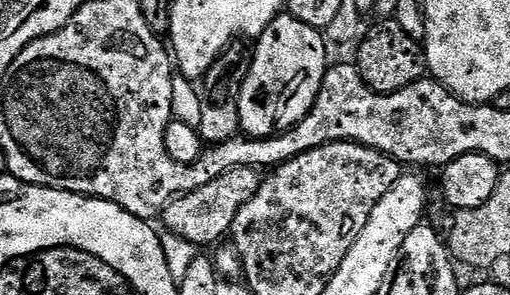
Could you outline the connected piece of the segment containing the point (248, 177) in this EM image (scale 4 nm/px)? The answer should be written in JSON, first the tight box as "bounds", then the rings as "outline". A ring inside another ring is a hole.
{"bounds":[160,167,263,249],"outline":[[[237,167],[231,171],[226,171],[216,181],[208,181],[208,185],[200,185],[200,189],[192,189],[183,195],[175,195],[160,212],[160,220],[166,226],[165,230],[169,234],[182,238],[186,242],[194,244],[198,249],[206,249],[209,243],[217,244],[218,238],[229,236],[230,226],[234,224],[236,213],[250,200],[256,193],[256,189],[262,184],[263,176],[252,167]]]}

